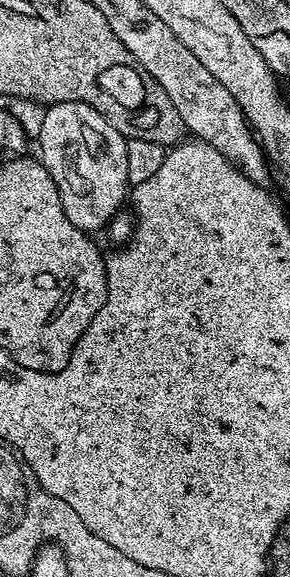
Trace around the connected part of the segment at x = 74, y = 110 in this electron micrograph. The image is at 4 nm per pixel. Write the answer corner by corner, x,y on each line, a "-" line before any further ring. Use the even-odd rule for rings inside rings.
54,102
48,107
49,110
41,118
41,127
37,130
37,142
41,145
41,154
39,160
47,168
47,172
51,172
51,180
55,180
55,184
59,188
59,200
63,200
63,212
67,212
67,220
71,220
74,230
83,230
86,232
94,232
100,228
108,227
109,221
114,218
122,209
121,206
126,205
127,195
130,193
129,177
127,176
127,139
119,132
115,132
115,128
111,128
111,124
103,116
99,116
99,112
95,112
95,108
91,108
82,102

